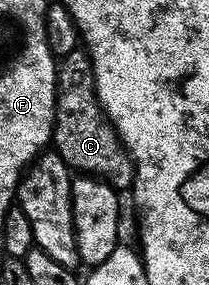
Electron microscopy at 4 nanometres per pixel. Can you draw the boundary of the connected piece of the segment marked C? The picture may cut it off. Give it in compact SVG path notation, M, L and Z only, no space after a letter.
M85 48L73 49L68 51L68 55L61 57L56 95L58 98L54 108L53 152L59 153L75 174L101 177L113 189L129 190L134 183L134 161L118 138L114 125L98 104L94 69L90 65L90 54Z

